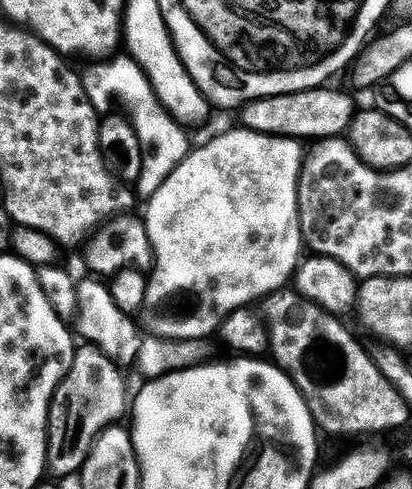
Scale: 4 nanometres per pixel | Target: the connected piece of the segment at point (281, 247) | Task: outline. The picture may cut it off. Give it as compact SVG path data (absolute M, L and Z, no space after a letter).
M241 126L222 133L226 137L226 168L234 168L234 176L222 172L222 168L194 168L190 157L186 156L145 205L146 229L154 247L154 272L157 276L178 276L178 282L182 284L182 292L164 298L156 309L159 315L156 332L164 340L213 337L213 332L215 335L221 329L226 317L238 308L254 304L246 292L238 292L238 288L222 288L222 268L226 268L226 264L230 264L230 280L234 280L234 272L242 272L242 268L234 268L234 264L242 264L242 260L234 260L234 256L226 260L226 252L242 252L242 232L246 232L246 180L238 176L238 168L250 168L250 288L262 288L266 297L283 291L291 283L304 256L298 217L298 180L302 177L303 145L285 136L265 136Z

